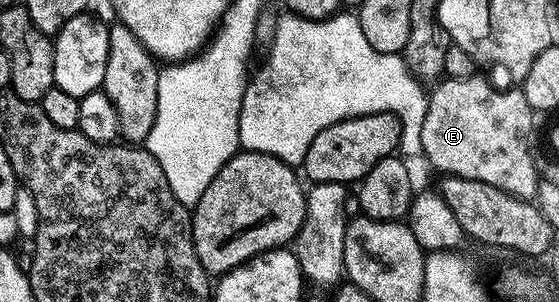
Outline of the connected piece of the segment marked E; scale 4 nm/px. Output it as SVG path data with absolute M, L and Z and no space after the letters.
M473 77L470 79L450 79L445 78L443 81L437 82L433 91L428 95L428 108L426 109L426 121L422 121L422 155L428 158L428 163L434 170L440 171L444 175L457 175L458 177L466 177L474 181L482 181L486 185L494 185L498 189L502 189L510 195L516 195L519 199L532 201L538 195L538 163L532 160L532 155L528 152L528 138L532 135L532 118L534 112L532 106L526 101L523 90L512 89L516 91L500 92L498 88L491 87L486 80L481 77Z

